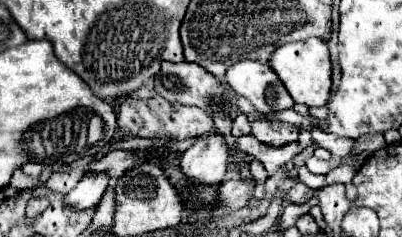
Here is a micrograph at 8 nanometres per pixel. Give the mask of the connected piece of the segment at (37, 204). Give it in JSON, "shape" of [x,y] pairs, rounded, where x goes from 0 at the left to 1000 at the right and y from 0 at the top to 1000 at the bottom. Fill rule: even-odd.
{"shape":[[[77,835],[65,878],[65,903],[85,920],[102,903],[122,869],[119,835]]]}

